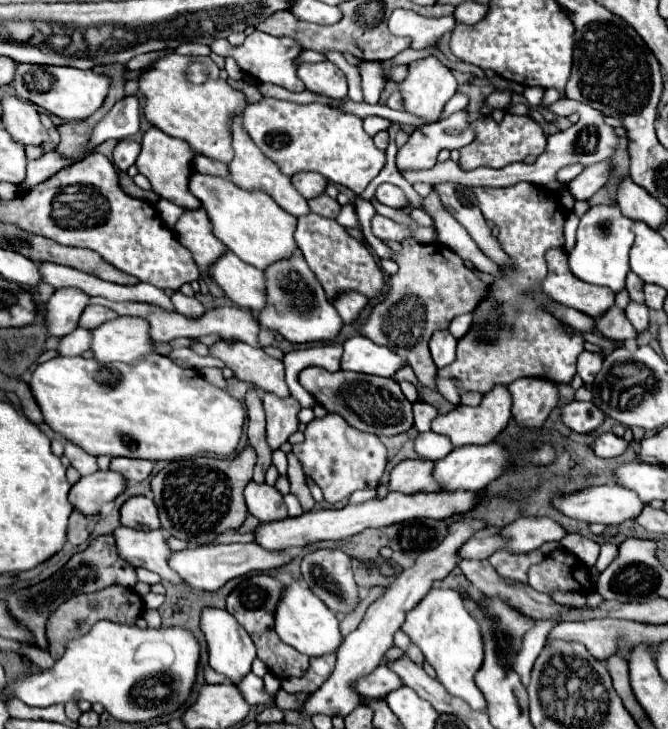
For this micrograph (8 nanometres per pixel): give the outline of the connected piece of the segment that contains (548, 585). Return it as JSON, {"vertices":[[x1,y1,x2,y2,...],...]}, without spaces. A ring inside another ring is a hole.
{"vertices":[[557,549,527,571,527,583,541,593,587,593,591,589,589,567,571,551]]}

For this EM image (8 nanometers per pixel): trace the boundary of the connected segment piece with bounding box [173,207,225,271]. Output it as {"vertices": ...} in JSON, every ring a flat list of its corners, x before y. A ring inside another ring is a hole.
{"vertices":[[185,209,179,221,173,227,173,233,177,241,187,247,195,259,195,263,207,271,215,259,219,259,225,253,225,245,213,237,211,223,205,215,205,209]]}

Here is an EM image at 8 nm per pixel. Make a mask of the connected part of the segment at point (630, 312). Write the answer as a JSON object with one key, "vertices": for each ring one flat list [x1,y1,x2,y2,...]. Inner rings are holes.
{"vertices":[[629,303,627,311,625,311,629,323,635,327,637,335,643,333,647,327,649,327,649,315,647,315,647,307,643,303]]}

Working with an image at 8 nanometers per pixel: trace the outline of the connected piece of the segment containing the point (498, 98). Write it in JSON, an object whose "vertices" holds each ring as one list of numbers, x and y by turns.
{"vertices":[[495,89,489,99,487,99,487,105,493,107,493,109,507,109,511,103,511,91,499,91]]}

